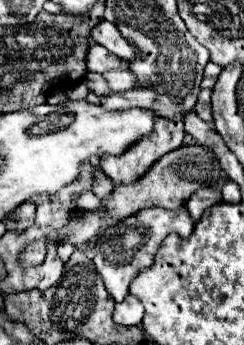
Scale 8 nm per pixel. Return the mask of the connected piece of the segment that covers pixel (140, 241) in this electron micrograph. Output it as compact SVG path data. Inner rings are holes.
M185 204L177 210L165 210L165 208L145 208L139 211L139 218L129 216L125 220L121 220L119 224L109 228L109 236L105 236L99 244L97 244L97 254L93 258L97 272L103 276L105 288L111 294L111 298L115 302L121 302L127 294L129 294L129 284L131 280L141 272L141 270L153 264L155 252L161 246L161 242L165 240L167 234L177 232L179 236L189 236L193 232L193 218L189 216L189 210L185 208Z

